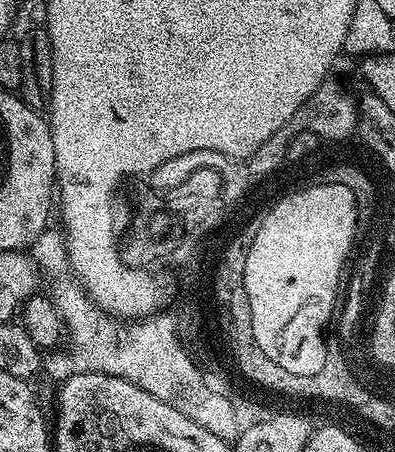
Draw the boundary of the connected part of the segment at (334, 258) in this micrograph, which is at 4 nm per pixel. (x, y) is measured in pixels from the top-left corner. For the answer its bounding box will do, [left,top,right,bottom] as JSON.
[244,183,358,375]

